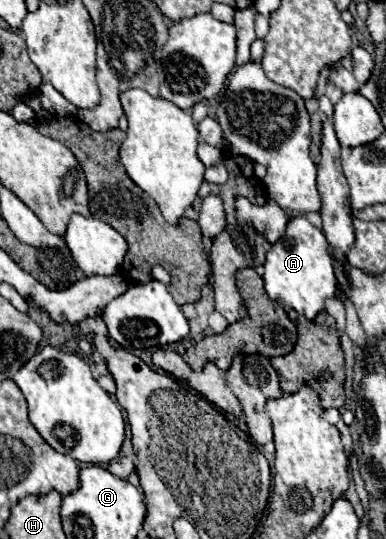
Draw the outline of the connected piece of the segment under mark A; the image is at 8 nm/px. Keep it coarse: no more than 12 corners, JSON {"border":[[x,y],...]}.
{"border":[[292,217],[266,253],[268,297],[314,319],[338,291],[324,233]]}

